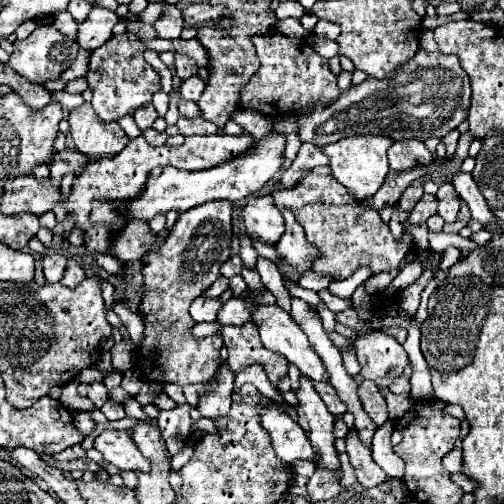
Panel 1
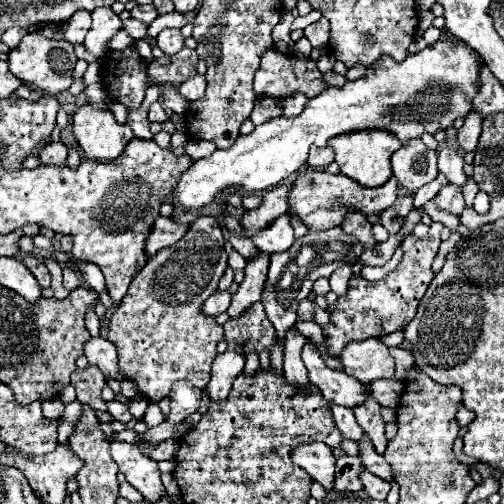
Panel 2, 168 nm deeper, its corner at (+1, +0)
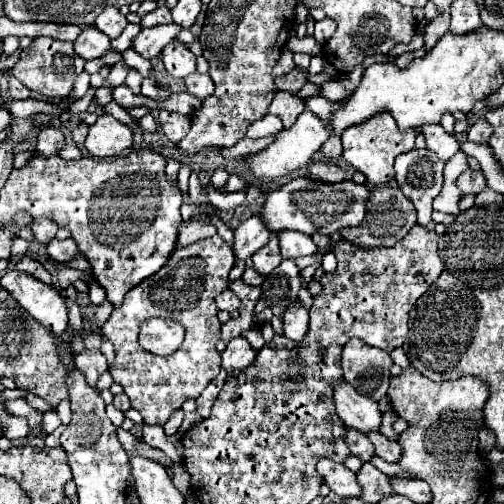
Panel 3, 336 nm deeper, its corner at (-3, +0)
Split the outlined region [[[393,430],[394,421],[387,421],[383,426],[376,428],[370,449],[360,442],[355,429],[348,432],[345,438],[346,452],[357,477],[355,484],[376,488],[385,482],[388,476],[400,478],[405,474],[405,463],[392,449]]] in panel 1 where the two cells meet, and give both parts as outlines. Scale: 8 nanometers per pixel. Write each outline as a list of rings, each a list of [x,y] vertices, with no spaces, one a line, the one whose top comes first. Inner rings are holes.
[[[387,421],[383,426],[376,428],[372,439],[371,454],[374,462],[385,471],[389,478],[400,478],[405,474],[405,463],[391,445],[391,434],[394,430],[394,421]]]
[[[355,429],[348,432],[345,440],[346,452],[357,477],[355,484],[365,486],[365,488],[376,488],[385,482],[388,478],[387,474],[374,462],[371,449],[367,449],[364,443],[360,442]]]

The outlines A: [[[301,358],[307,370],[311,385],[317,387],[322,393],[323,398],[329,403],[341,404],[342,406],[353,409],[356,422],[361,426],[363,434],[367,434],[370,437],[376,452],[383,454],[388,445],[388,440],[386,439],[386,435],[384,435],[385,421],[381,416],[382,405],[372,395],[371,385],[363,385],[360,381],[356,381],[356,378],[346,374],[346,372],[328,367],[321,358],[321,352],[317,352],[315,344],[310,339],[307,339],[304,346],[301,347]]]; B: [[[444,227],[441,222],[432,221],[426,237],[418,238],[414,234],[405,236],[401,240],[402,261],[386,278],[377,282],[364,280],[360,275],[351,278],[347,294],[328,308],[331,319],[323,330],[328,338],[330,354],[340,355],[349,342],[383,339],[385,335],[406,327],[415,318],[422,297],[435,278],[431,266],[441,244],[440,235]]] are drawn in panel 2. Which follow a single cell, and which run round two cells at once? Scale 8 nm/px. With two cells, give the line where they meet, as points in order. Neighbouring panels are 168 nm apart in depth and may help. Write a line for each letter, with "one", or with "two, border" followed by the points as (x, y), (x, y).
A: two, border (363, 385), (364, 399), (353, 408)
B: one

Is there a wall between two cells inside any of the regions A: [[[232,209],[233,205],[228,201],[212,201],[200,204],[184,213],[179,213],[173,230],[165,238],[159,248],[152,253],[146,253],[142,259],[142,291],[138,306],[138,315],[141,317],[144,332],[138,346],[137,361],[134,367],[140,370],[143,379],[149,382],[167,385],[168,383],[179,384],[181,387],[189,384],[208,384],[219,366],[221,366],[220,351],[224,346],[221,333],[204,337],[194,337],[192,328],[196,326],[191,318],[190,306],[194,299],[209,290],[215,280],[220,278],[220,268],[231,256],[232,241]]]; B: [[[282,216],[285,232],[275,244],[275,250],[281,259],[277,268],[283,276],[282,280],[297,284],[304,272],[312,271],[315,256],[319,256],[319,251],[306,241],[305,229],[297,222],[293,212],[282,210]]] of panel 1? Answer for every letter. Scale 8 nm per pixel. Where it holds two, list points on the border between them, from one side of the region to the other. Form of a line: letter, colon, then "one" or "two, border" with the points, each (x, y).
A: one
B: one

